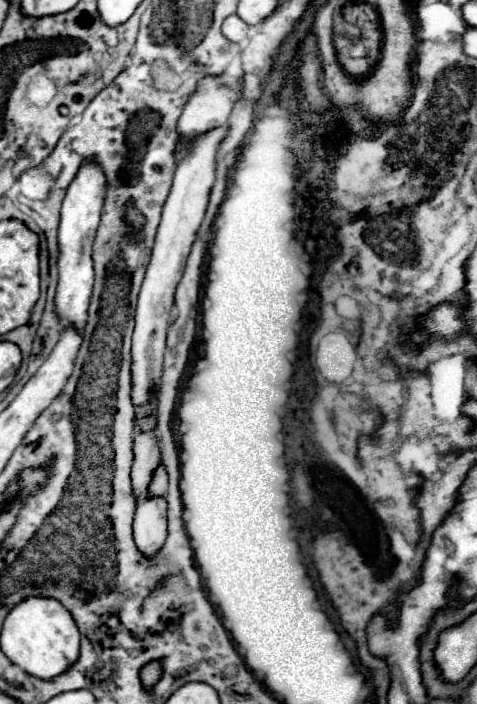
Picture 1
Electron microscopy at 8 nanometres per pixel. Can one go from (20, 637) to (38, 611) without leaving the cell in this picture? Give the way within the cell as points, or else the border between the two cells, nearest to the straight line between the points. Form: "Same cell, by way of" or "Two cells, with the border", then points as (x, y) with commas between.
Same cell, by way of (31, 624)

